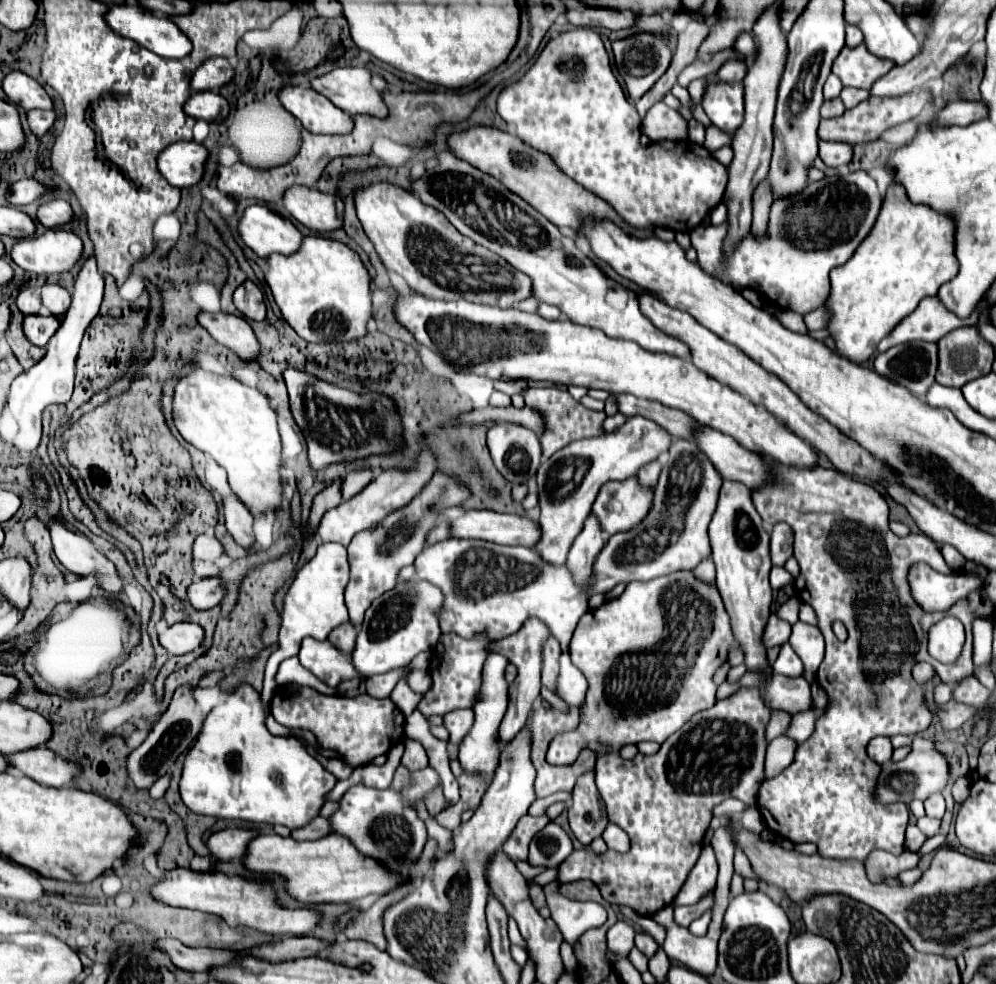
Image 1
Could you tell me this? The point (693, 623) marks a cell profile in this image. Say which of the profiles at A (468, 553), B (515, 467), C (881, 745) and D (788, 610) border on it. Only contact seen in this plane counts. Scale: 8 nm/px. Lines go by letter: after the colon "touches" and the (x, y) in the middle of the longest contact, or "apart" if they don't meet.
A: touches (578, 620)
B: apart
C: apart
D: apart

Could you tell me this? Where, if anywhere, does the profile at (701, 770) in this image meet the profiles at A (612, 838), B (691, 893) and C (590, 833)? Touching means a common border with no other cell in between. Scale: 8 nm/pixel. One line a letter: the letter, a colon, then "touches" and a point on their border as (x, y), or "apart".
A: touches (619, 852)
B: touches (691, 868)
C: touches (598, 790)

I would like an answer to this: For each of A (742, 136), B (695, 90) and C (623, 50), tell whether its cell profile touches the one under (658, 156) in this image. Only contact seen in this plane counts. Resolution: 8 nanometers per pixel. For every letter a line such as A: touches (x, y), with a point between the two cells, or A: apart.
A: touches (726, 184)
B: apart
C: touches (628, 98)

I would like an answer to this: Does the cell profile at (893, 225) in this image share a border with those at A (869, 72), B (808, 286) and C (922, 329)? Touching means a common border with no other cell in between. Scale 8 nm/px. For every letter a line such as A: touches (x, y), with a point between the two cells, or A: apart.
A: apart
B: touches (853, 253)
C: touches (903, 318)

